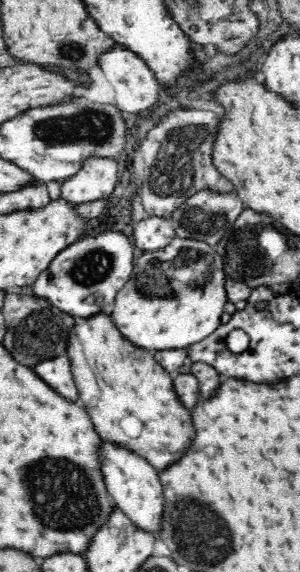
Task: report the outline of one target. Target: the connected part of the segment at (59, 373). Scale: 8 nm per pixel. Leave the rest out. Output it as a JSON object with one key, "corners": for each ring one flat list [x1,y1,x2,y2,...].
{"corners":[[55,357,54,360,49,360,40,363,36,366,36,373,46,379,46,383,62,393,62,397,74,401,75,404,80,404,80,392,78,392,78,384,72,372,72,361,69,357]]}

